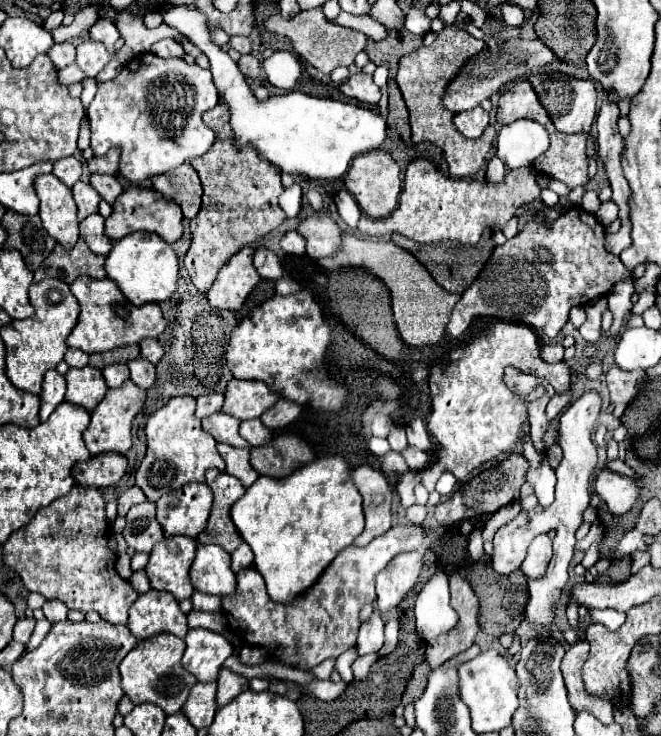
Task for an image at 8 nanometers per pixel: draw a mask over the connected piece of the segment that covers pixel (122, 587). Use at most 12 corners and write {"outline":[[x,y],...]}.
{"outline":[[74,485],[4,543],[28,591],[128,621],[100,489]]}

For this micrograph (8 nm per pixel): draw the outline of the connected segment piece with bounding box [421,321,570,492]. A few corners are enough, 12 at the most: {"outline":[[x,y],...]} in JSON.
{"outline":[[494,321],[434,361],[428,431],[464,481],[528,435],[506,367],[570,391],[530,327]]}

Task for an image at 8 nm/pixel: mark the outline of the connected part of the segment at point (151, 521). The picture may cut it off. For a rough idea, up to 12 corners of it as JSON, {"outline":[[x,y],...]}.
{"outline":[[134,505],[122,535],[136,553],[164,539],[156,505]]}

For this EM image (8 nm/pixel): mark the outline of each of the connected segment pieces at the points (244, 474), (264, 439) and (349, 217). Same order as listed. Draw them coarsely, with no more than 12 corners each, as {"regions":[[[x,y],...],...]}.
{"regions":[[[218,443],[226,473],[250,487],[260,477],[250,465],[250,449]],[[260,419],[240,423],[242,437],[252,447],[272,441],[272,431]],[[348,191],[334,199],[340,217],[356,229],[362,211]]]}

